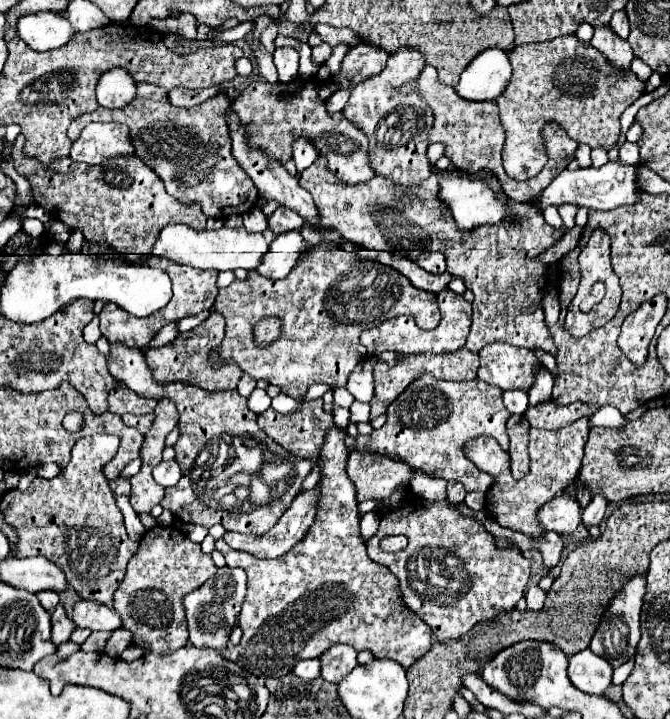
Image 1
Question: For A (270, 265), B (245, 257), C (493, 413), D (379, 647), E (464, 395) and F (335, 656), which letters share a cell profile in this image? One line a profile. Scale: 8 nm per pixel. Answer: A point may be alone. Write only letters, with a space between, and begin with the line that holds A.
A
B
C E
D
F

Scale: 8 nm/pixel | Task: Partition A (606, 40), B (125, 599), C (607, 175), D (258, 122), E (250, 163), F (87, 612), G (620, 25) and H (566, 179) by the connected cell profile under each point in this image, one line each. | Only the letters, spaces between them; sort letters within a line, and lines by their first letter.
A
B
C H
D
E
F
G

